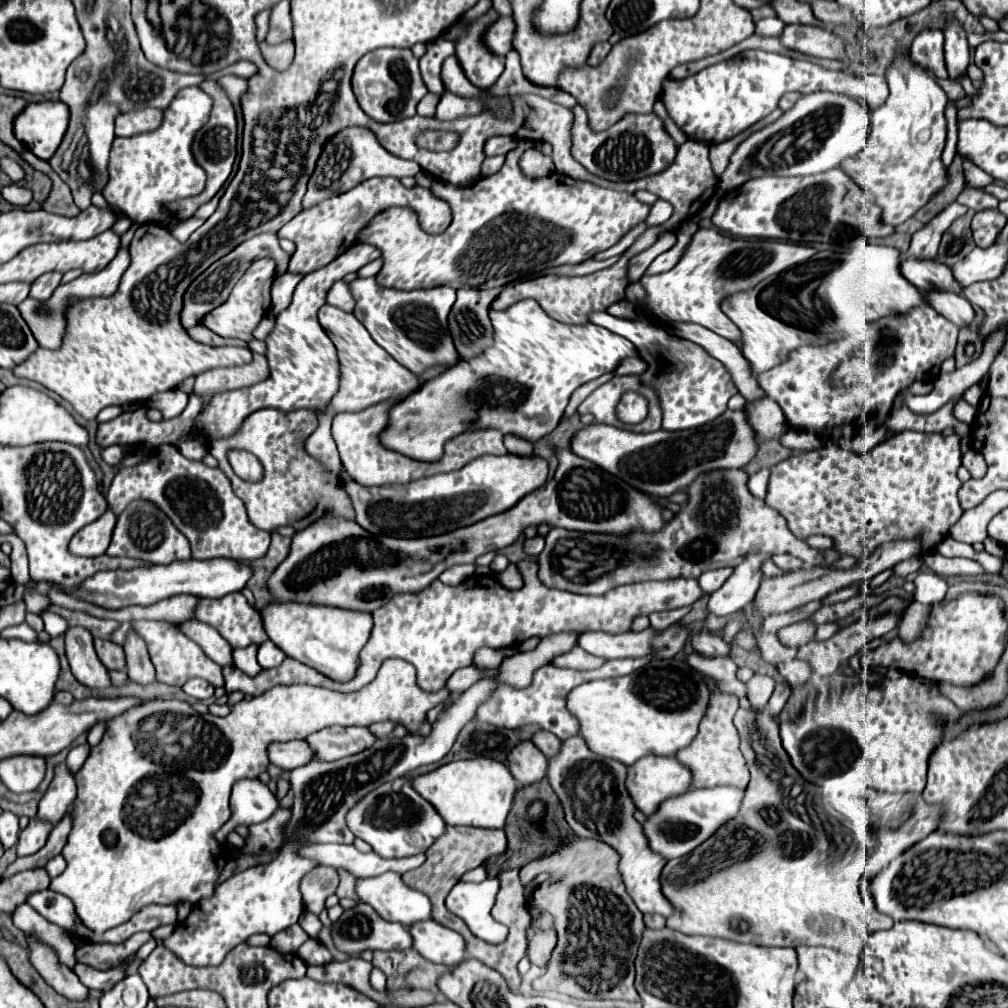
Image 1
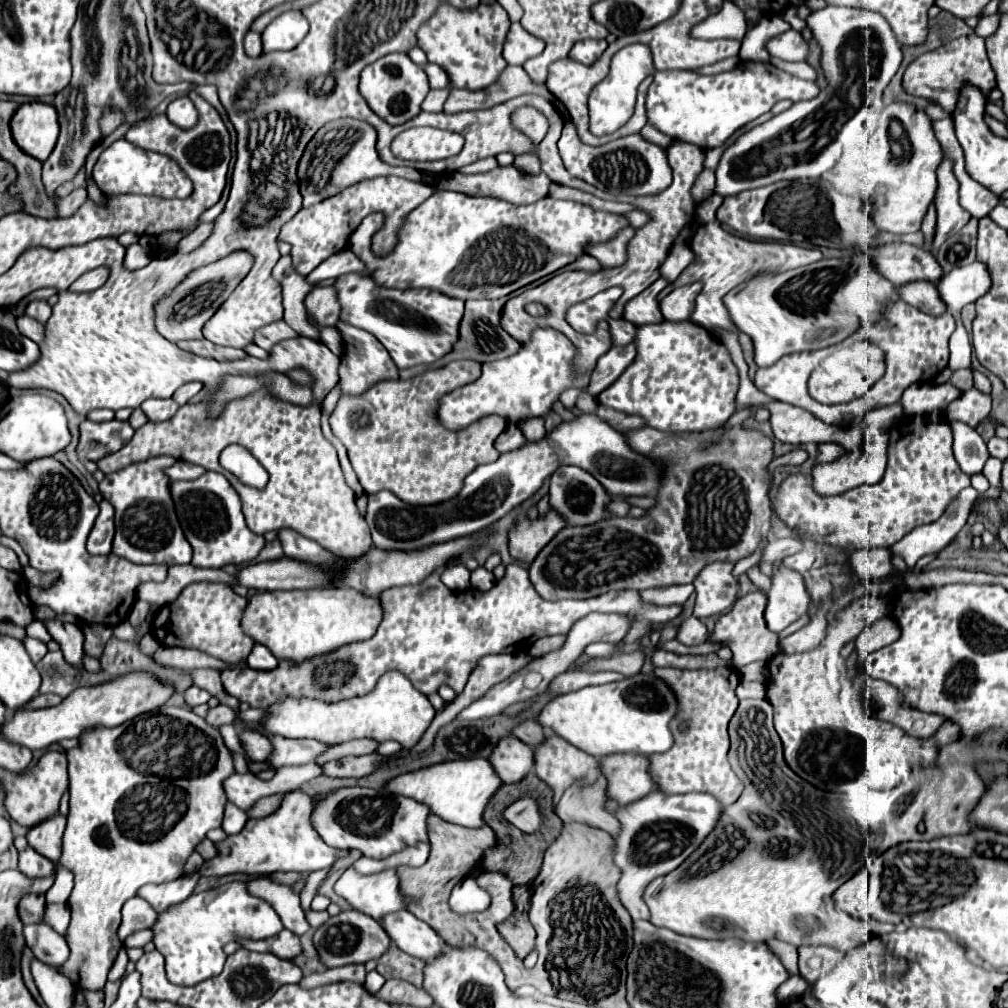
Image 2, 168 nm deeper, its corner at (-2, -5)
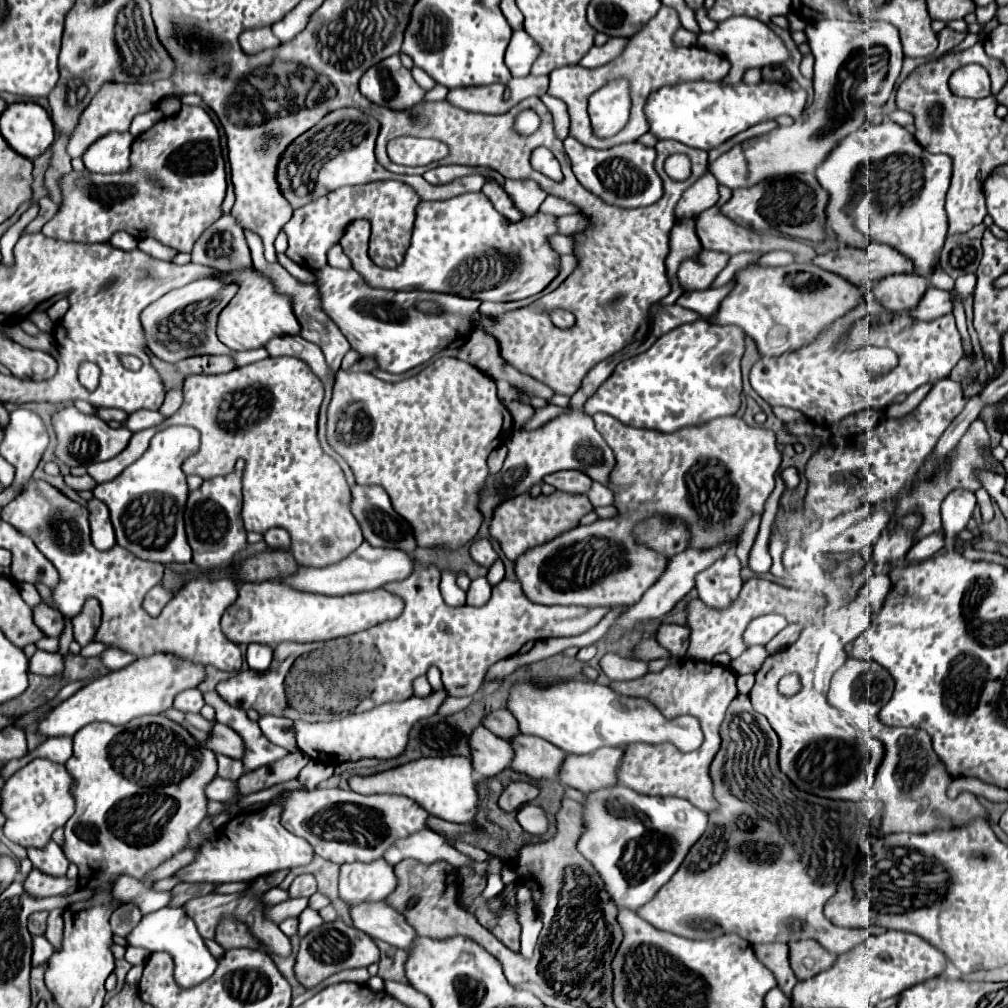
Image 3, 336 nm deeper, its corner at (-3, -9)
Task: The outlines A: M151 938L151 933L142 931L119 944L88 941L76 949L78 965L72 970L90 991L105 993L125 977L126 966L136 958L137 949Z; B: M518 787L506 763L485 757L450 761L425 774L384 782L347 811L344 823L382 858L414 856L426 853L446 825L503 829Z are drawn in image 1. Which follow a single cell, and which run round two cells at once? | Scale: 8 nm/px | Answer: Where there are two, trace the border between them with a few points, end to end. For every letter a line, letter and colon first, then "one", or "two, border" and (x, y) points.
A: two, border (134, 954), (118, 965), (105, 970), (96, 969), (87, 963), (78, 963)
B: two, border (410, 778), (411, 786), (434, 808), (446, 824)

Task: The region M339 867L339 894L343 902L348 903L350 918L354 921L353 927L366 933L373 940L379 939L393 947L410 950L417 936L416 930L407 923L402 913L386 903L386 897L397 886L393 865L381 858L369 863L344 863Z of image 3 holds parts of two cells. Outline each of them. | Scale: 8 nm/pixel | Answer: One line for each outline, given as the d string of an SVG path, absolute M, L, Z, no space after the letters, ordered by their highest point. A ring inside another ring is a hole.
M384 858L369 863L344 863L339 867L339 894L348 906L384 901L397 886L393 865Z
M386 900L361 902L349 906L350 918L355 929L366 933L373 940L379 939L393 947L410 950L417 936L404 915L390 907Z

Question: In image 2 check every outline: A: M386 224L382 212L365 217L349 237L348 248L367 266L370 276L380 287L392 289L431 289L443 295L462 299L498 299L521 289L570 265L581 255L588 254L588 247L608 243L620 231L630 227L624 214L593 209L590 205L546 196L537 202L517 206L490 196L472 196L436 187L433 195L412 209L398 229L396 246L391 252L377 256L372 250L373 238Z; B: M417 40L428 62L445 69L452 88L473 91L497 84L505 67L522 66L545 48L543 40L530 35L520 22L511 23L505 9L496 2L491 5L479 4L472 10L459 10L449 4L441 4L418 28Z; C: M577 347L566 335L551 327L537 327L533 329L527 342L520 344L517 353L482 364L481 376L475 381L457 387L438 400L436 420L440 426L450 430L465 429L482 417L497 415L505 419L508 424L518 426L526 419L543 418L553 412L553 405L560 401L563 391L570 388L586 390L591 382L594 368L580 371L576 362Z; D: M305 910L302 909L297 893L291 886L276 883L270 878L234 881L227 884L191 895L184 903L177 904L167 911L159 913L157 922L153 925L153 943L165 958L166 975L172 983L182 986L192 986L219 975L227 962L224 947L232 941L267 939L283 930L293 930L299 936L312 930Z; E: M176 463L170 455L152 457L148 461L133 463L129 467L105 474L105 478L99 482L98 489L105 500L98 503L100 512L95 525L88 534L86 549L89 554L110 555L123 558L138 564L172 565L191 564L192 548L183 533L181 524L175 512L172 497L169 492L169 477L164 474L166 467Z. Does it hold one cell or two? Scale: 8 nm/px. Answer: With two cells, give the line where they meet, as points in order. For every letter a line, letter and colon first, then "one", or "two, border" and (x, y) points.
A: one
B: two, border (511, 23), (504, 38), (501, 51), (504, 60), (508, 64)
C: one
D: two, border (248, 882), (247, 887), (256, 895), (264, 898), (280, 916), (284, 929)
E: two, border (105, 500), (107, 499), (110, 502), (114, 511), (112, 553)

